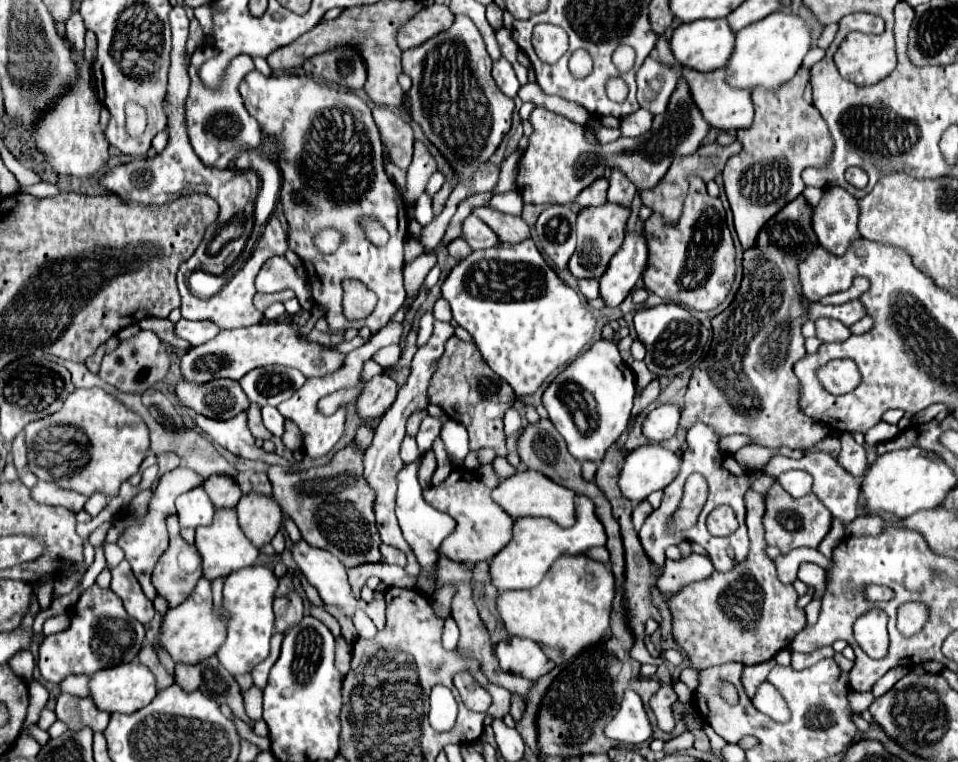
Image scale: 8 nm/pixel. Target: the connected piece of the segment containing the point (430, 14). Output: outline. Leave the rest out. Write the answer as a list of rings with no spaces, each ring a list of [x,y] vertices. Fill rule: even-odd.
[[[434,3],[417,12],[411,20],[397,28],[397,46],[401,50],[423,44],[423,40],[435,36],[443,28],[453,24],[453,14],[448,6]]]

